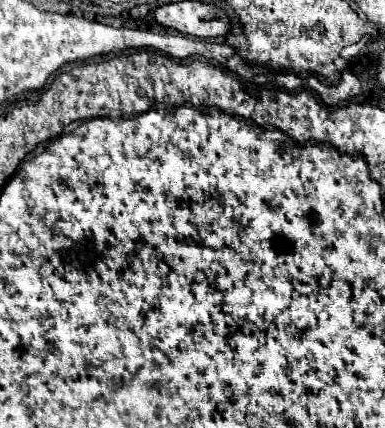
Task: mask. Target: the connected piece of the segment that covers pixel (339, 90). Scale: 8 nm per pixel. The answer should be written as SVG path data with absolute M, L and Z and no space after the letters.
M343 71L341 73L341 81L335 83L335 85L325 85L313 75L305 77L303 83L309 85L315 93L319 93L323 103L329 105L329 107L339 107L339 105L355 99L361 93L361 83L351 71Z

